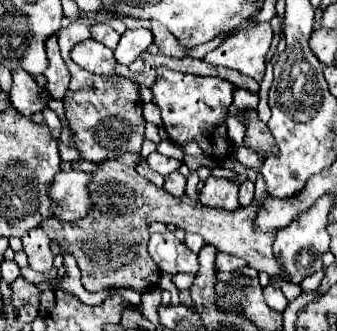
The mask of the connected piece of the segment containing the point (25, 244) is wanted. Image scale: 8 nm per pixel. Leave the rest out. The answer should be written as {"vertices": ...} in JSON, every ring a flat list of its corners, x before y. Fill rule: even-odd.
{"vertices":[[34,227,28,233,24,233,24,237,22,237,22,249,28,255,28,265,34,271,46,273,46,271,52,269,54,253,50,249,50,239,42,231,42,227]]}

